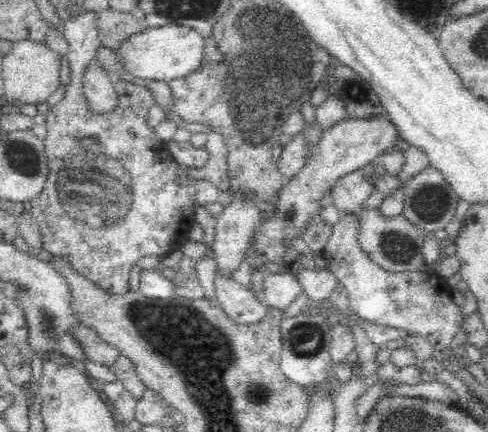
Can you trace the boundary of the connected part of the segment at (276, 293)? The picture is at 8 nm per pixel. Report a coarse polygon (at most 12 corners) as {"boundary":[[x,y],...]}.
{"boundary":[[290,270],[266,274],[264,304],[284,312],[304,290]]}

